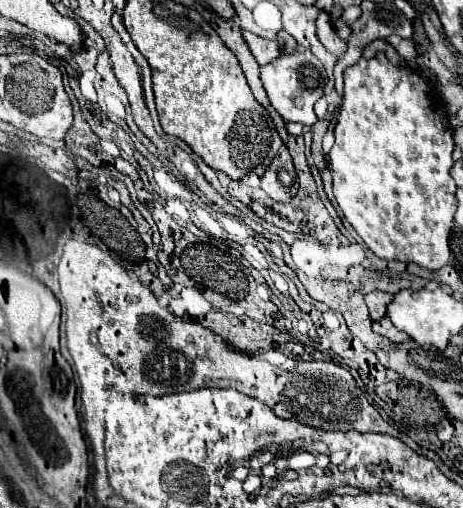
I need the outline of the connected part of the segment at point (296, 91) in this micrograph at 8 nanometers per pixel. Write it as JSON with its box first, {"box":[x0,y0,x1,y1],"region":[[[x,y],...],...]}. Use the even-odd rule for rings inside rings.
{"box":[260,49,326,125],"region":[[[310,49],[306,51],[294,51],[290,55],[282,55],[274,59],[272,63],[260,67],[260,79],[262,85],[268,93],[268,99],[272,107],[284,117],[284,121],[296,121],[302,125],[314,125],[316,113],[314,113],[314,103],[322,97],[324,93],[324,83],[326,83],[326,71],[322,63],[312,55]]]}

